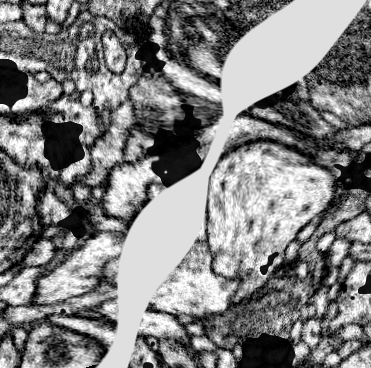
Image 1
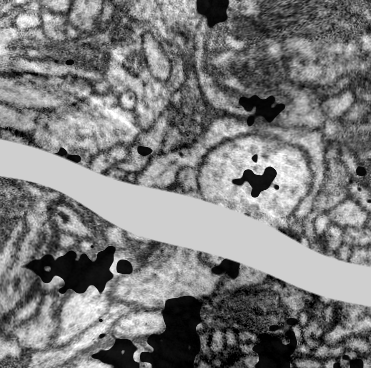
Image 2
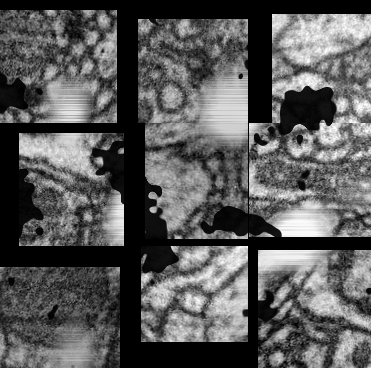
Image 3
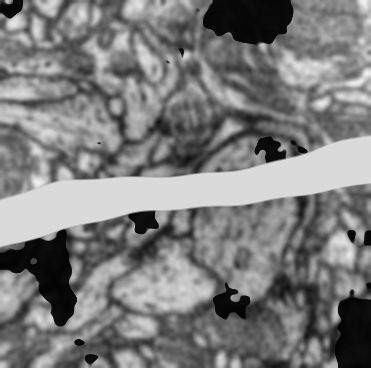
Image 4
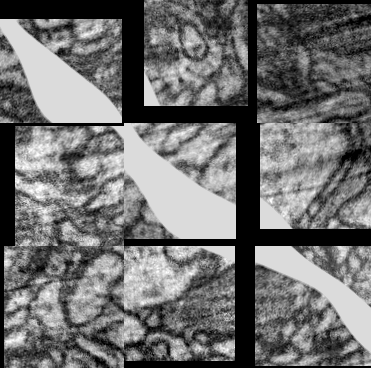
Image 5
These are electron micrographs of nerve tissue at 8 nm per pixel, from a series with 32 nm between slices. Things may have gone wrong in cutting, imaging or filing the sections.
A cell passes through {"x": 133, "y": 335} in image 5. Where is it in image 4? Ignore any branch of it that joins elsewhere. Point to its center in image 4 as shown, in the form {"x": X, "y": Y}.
{"x": 134, "y": 327}

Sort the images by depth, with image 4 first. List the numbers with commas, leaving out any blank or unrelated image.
4, 2, 1, 5, 3

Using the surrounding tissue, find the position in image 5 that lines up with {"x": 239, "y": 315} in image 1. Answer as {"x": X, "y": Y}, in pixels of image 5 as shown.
{"x": 193, "y": 302}

